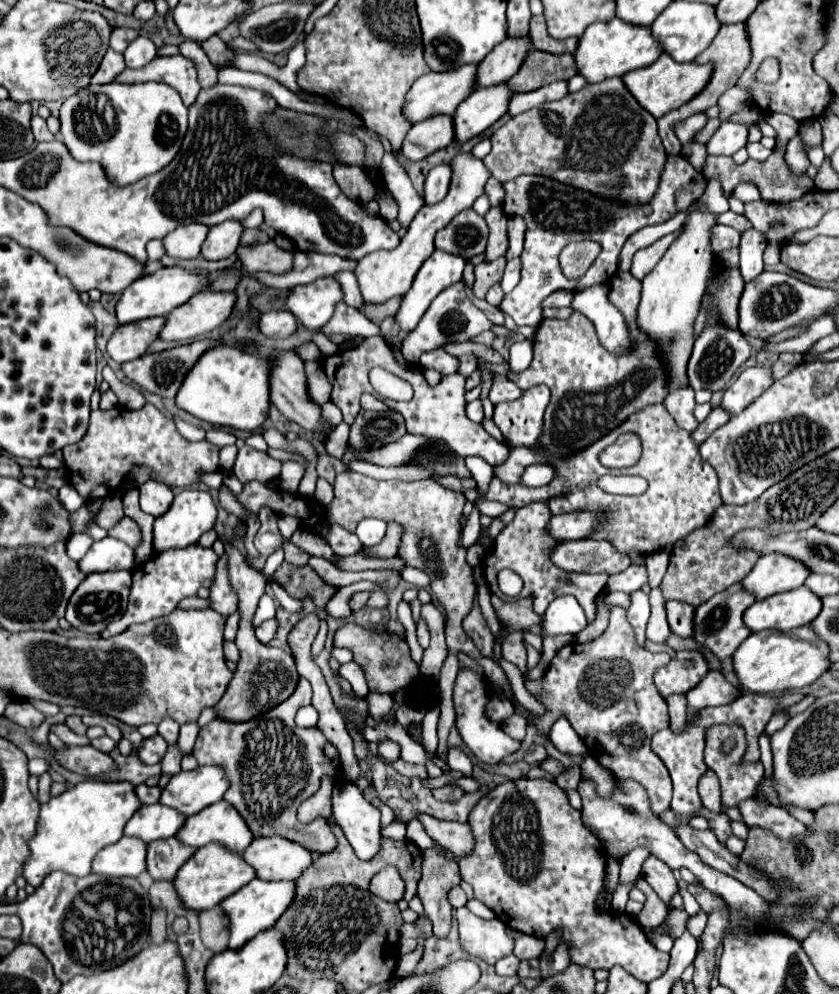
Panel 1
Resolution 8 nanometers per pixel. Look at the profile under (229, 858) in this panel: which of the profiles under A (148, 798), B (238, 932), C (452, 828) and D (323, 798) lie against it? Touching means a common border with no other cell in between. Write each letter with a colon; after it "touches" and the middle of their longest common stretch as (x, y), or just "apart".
A: apart
B: touches (236, 890)
C: apart
D: apart

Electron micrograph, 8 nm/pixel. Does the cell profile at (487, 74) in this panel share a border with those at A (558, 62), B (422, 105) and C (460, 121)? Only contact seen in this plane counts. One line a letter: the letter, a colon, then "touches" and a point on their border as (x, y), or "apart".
A: touches (520, 64)
B: touches (474, 76)
C: touches (490, 86)

